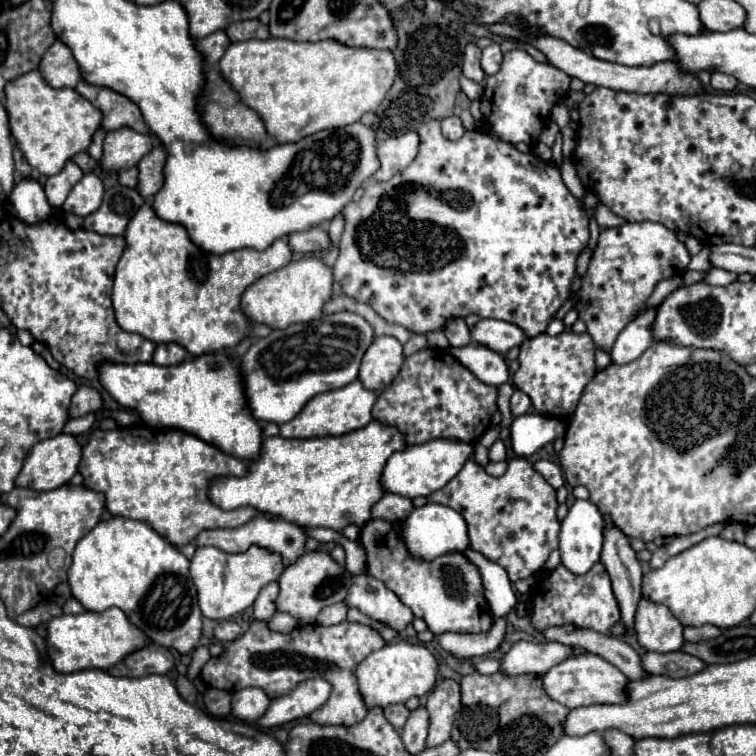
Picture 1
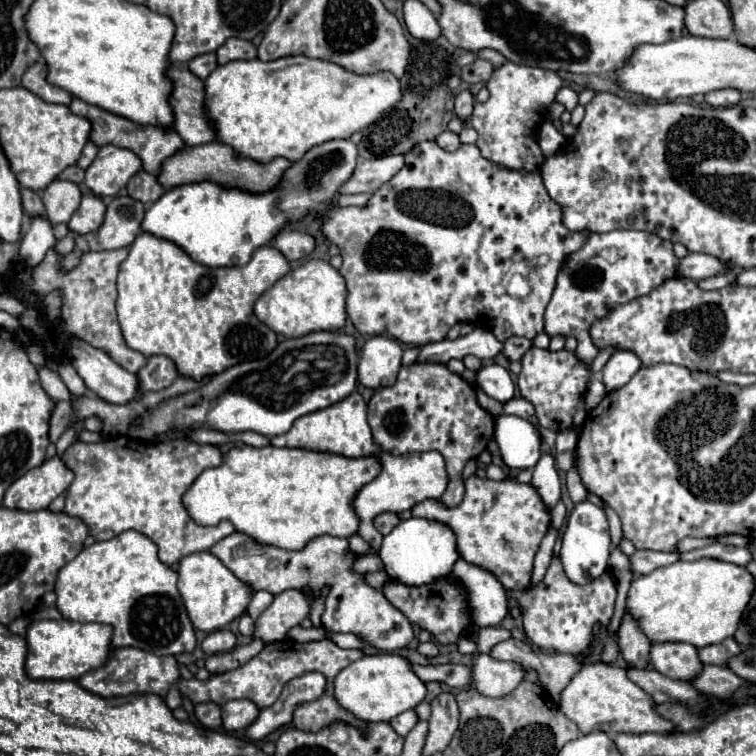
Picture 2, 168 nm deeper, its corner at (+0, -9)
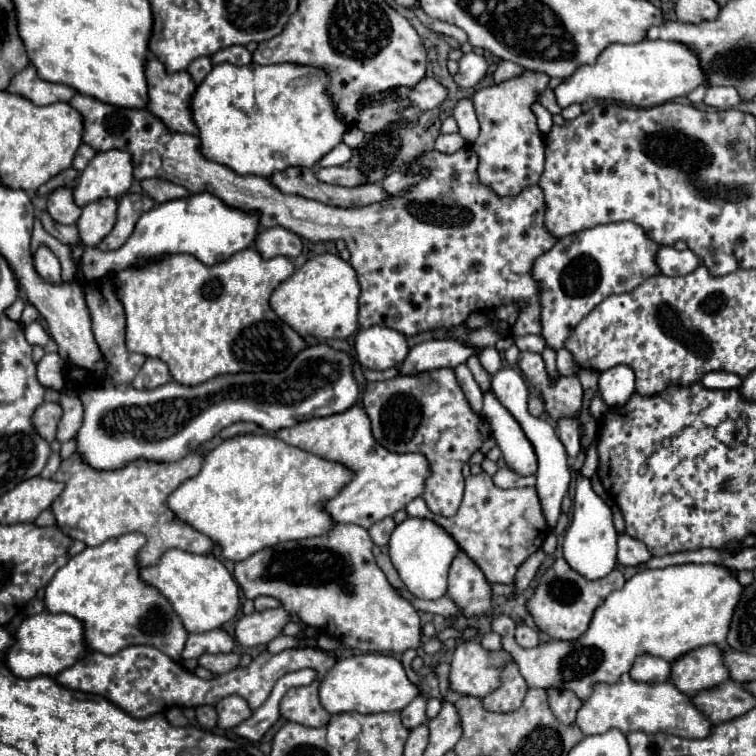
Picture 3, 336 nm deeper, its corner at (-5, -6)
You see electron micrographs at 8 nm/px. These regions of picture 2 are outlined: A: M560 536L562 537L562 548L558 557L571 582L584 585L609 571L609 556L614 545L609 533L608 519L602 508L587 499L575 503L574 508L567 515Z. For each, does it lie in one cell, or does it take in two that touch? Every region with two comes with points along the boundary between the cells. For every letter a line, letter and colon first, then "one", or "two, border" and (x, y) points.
A: one

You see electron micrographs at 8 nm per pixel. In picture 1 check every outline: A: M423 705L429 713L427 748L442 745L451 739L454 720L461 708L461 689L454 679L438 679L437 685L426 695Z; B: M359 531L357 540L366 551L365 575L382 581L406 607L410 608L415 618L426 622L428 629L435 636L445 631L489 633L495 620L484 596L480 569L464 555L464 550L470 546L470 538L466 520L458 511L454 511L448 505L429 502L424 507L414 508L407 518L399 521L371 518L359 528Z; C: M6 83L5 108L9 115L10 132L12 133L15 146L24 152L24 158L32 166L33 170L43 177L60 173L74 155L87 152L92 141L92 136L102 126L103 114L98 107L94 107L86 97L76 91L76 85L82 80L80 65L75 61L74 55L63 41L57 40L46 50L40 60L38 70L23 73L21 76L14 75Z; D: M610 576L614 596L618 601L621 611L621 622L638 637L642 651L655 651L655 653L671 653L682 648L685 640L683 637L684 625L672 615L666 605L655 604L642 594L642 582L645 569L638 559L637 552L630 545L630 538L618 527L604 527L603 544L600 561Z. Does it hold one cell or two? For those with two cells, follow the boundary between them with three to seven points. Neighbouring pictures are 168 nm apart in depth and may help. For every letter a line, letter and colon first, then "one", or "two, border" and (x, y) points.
A: one
B: two, border (402, 520), (401, 538), (407, 549), (415, 556), (430, 559), (451, 550), (463, 552)
C: two, border (39, 70), (43, 78), (53, 87), (74, 88)
D: two, border (643, 596), (638, 601), (634, 612), (632, 631)

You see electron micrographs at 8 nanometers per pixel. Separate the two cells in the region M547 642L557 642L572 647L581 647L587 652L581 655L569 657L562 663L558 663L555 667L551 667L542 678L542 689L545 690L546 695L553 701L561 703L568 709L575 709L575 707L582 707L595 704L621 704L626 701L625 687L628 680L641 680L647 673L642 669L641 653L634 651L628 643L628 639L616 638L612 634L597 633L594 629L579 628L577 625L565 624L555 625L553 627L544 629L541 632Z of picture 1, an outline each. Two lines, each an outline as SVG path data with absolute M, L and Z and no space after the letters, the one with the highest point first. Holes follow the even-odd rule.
M573 624L555 625L544 629L541 634L544 635L544 639L547 642L557 642L572 647L581 647L587 652L599 655L599 657L604 657L611 665L620 669L620 671L628 677L628 680L641 680L642 677L647 675L645 670L642 669L640 651L636 653L636 651L626 643L628 639L616 638L612 636L612 634L597 633L594 629L579 628Z
M586 652L569 657L555 667L551 667L542 678L542 689L553 701L561 703L568 709L595 704L621 704L626 701L625 687L628 677L594 653Z

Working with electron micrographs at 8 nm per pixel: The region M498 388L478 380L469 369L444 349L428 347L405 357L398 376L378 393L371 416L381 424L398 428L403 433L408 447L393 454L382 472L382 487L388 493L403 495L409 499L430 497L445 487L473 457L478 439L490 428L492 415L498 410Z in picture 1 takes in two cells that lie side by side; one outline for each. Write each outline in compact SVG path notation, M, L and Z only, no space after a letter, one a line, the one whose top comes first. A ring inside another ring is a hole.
M428 347L405 357L398 376L378 393L371 416L381 424L398 428L403 433L407 445L417 445L433 439L454 439L476 444L490 428L492 415L498 410L498 388L478 380L469 369L444 349Z
M433 439L427 443L408 445L404 451L393 454L382 472L382 487L388 493L403 495L409 499L430 497L435 491L445 487L473 457L475 445L454 439Z

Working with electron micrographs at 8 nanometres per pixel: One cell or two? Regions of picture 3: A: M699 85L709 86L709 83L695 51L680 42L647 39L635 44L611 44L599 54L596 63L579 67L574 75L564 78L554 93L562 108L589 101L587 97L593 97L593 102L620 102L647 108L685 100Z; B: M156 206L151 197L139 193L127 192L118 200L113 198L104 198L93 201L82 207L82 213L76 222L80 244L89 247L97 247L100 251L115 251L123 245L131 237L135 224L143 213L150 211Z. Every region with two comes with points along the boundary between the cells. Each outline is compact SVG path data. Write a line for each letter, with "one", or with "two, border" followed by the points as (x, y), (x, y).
A: one
B: two, border (118, 200), (114, 224), (96, 246)

